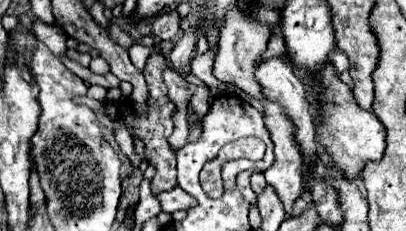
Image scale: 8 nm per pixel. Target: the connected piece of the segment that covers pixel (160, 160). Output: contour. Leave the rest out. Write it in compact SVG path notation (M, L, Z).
M152 51L152 55L150 55L148 61L146 61L144 77L146 77L146 83L148 83L148 89L150 89L150 97L148 97L148 113L146 113L144 117L140 117L140 115L136 115L136 113L132 111L130 101L129 103L110 103L110 101L104 103L104 101L94 101L94 99L88 99L88 97L74 99L74 101L78 101L78 103L88 105L92 111L96 111L98 121L100 121L104 127L112 129L112 121L122 119L122 121L128 125L130 133L132 133L132 135L138 135L138 137L144 141L144 145L146 145L146 159L148 159L152 165L156 165L156 175L154 175L154 179L152 179L152 193L154 193L154 195L160 193L160 191L168 191L168 189L176 187L176 153L172 151L172 147L170 147L170 143L168 143L168 137L172 135L172 113L174 113L174 105L170 103L170 99L168 99L168 89L166 89L166 85L164 85L164 81L162 81L162 71L164 71L166 65L168 65L168 61L166 61L166 57L164 57L160 51Z

